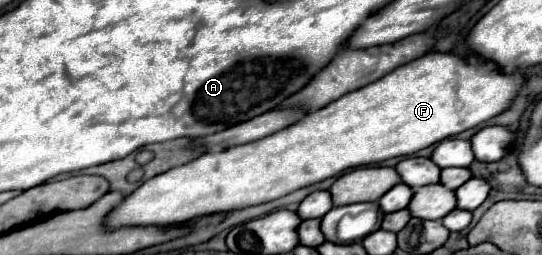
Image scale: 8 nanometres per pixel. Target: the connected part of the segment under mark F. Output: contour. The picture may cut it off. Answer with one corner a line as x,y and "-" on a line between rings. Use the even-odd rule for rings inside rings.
428,52
426,56
404,64
402,68
396,68
384,78
372,82
370,86
354,90
330,102
322,110
308,112
298,124
292,124
282,132
222,152
202,154
190,164
178,166
170,172
146,180
138,190
126,196
124,202
114,208
114,212
110,212
110,220
106,220
106,224
110,224
110,228
118,228
118,224
182,224
198,216
228,212
276,200
298,188
322,182
330,176
338,176
356,166
384,162
394,156
410,156
394,152
418,152
444,138
456,136
464,130
476,128
492,120
494,116
506,112
512,106
524,82
526,78
522,74
506,74
502,70
496,70
496,64
488,60
466,60
450,52

